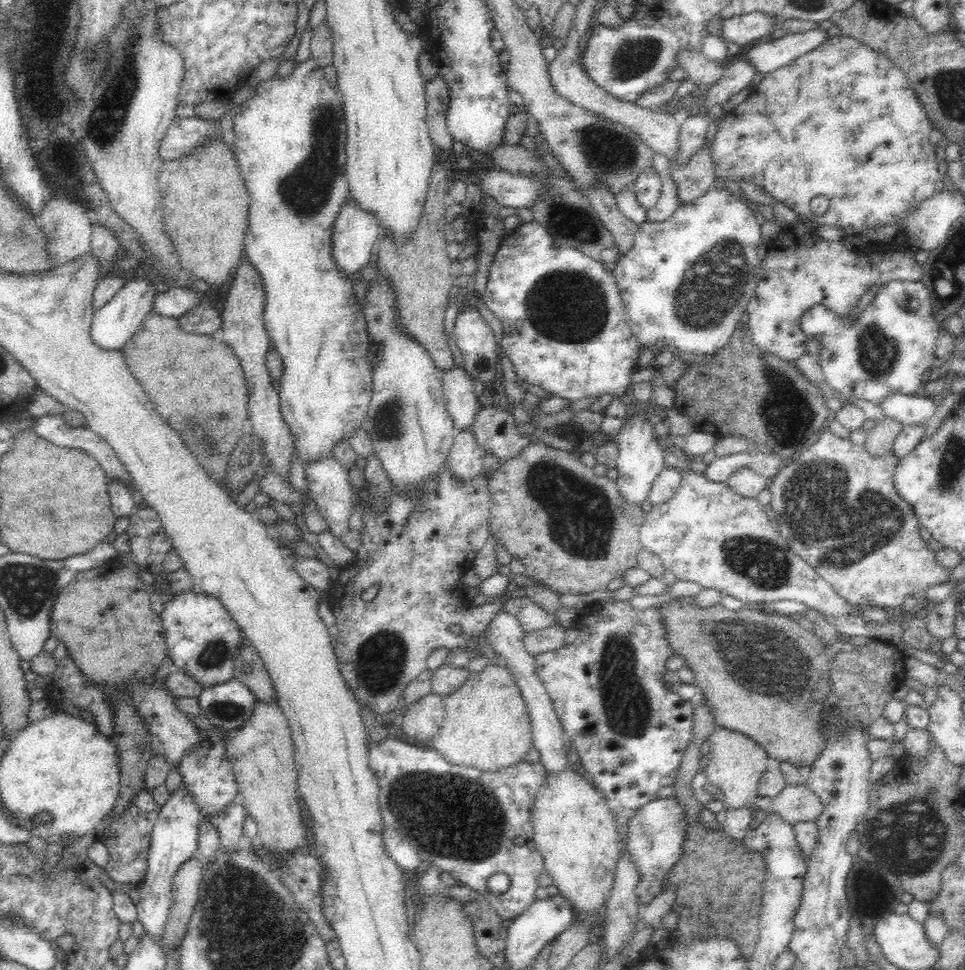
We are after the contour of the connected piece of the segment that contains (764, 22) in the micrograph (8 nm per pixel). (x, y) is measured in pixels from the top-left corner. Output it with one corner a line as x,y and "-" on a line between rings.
748,12
748,14
731,16
725,19
720,28
721,39
743,47
749,42
762,38
769,32
772,33
775,30
774,24
778,20
779,18
763,12

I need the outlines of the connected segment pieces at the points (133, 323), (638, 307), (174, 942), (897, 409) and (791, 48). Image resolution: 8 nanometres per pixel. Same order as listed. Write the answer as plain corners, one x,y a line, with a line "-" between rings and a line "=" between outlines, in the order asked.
130,278
112,300
96,310
90,328
92,343
104,351
120,352
128,340
136,335
143,324
144,317
151,312
156,296
158,293
149,278
=
716,188
708,190
706,194
702,194
700,198
692,200
690,204
680,204
673,215
664,221
644,221
640,224
639,229
636,231
632,248
624,256
620,257
612,271
620,292
624,319
626,319
632,335
638,340
639,345
652,349
674,347
687,353
712,354
729,344
734,332
740,325
742,314
747,312
748,304
755,296
757,284
761,278
761,257
758,254
758,246
763,243
763,240
760,236
760,226
761,224
758,224
756,217
754,217
754,207
746,199
732,195
727,189
720,190
=
192,855
172,878
172,902
162,934
163,948
179,948
204,881
204,865
=
922,393
916,395
892,394
880,405
883,415
903,425
926,424
936,412
936,404
932,398
=
820,27
802,33
788,31
778,39
753,45
744,57
756,73
766,75
790,64
797,56
810,52
825,40
828,40
827,30

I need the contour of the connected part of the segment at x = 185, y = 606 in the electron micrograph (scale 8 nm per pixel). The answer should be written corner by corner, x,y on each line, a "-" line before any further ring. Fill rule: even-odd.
186,590
164,604
161,621
165,628
166,652
179,672
193,676
202,688
234,680
234,655
246,636
220,600

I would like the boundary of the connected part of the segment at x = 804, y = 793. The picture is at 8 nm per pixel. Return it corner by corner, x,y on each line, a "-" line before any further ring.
787,784
771,802
772,806
768,812
776,813
782,821
792,826
798,822
815,822
824,808
820,798
805,784

